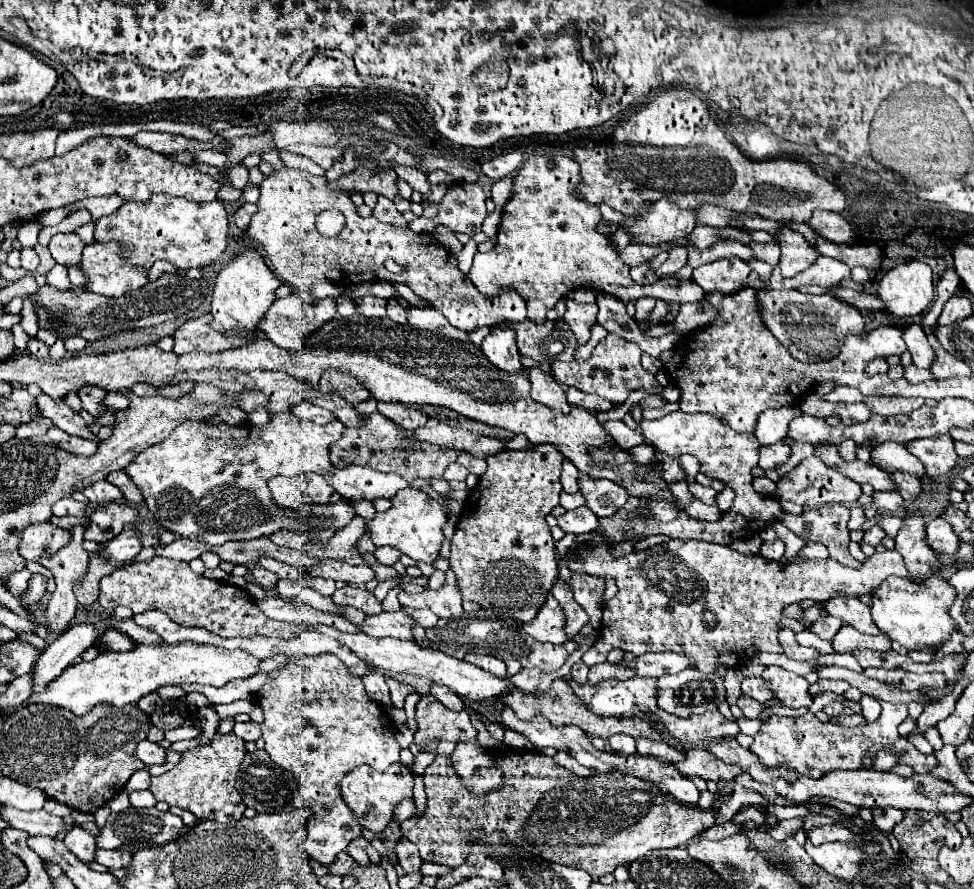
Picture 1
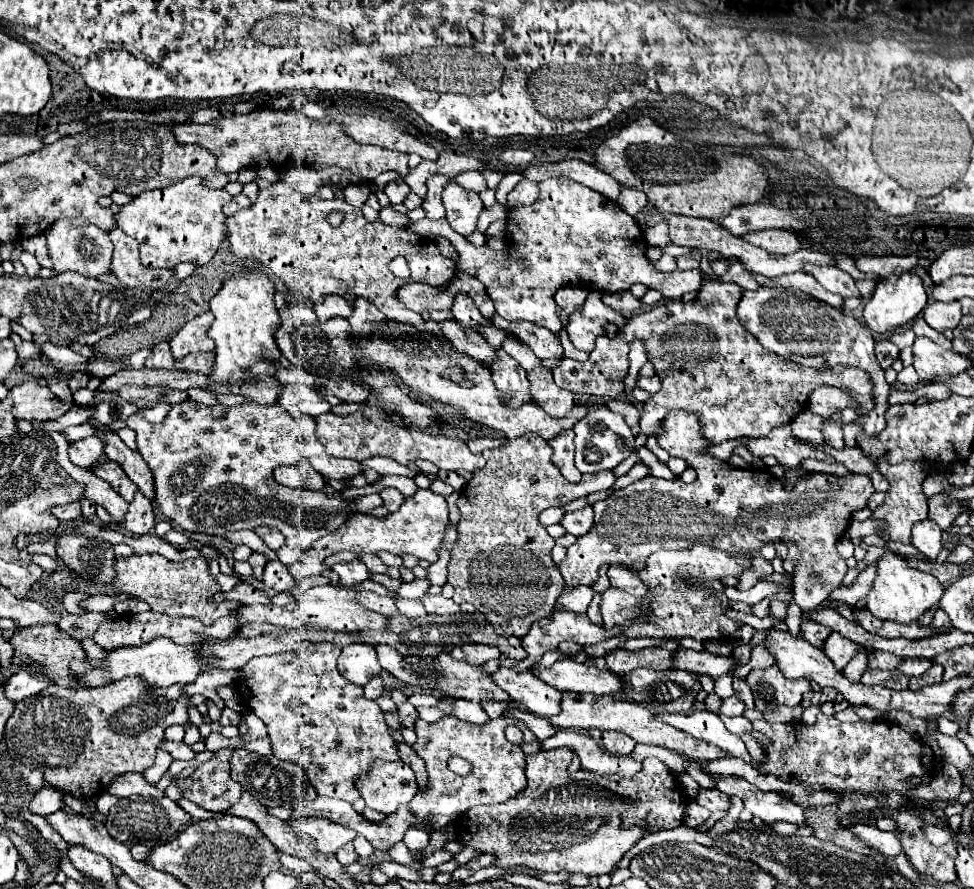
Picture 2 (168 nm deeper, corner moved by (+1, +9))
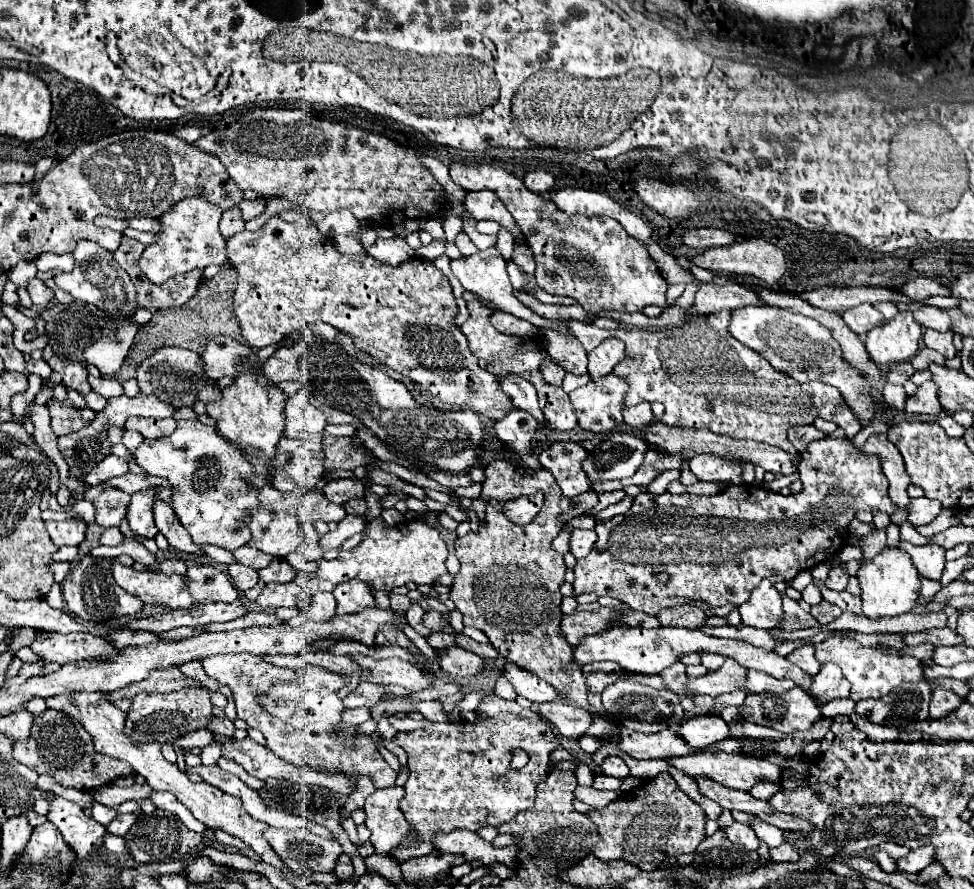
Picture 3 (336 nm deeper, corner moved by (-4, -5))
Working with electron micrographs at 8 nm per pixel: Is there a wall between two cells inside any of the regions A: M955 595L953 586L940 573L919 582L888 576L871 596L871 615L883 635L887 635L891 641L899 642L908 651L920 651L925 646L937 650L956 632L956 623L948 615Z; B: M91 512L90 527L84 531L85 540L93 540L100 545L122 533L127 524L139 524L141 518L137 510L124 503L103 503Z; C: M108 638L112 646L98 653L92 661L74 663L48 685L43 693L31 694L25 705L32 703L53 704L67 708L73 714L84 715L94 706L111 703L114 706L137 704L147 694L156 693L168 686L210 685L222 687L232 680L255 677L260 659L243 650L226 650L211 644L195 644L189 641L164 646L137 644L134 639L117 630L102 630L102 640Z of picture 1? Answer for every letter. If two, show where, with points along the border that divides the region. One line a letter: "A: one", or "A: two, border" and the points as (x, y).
A: one
B: one
C: two, border (137, 645), (127, 650), (105, 650)

